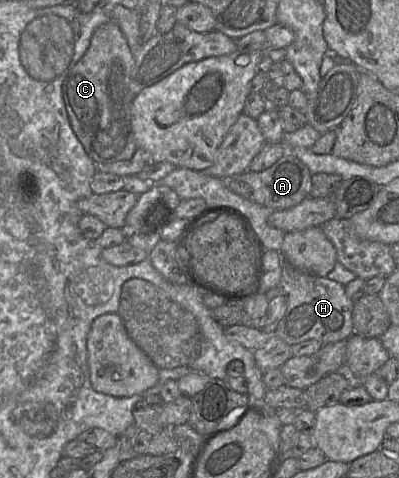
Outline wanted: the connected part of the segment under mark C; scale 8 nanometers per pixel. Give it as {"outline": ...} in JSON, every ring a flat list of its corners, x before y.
{"outline":[[111,19,94,31,87,51,63,81,62,97,71,128,96,165,131,160,137,149,131,128,134,95,128,89,134,63,125,35]]}

